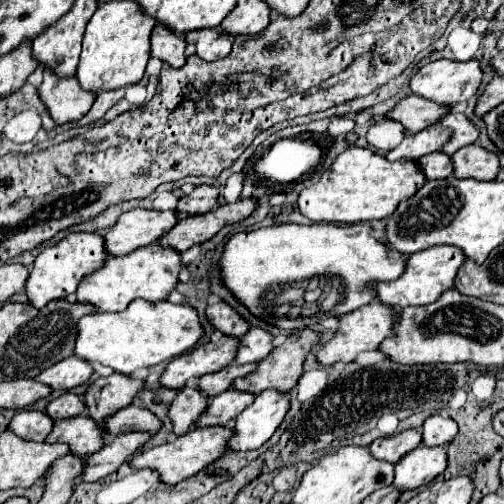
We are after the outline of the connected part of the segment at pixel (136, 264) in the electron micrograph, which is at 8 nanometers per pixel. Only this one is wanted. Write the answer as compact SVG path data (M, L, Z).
M155 242L131 254L113 256L107 260L107 264L103 264L103 268L99 268L99 272L91 272L91 276L85 276L83 284L79 284L77 288L77 302L91 304L103 312L121 312L135 298L159 302L165 300L165 296L177 286L181 270L181 254L173 248L163 248Z

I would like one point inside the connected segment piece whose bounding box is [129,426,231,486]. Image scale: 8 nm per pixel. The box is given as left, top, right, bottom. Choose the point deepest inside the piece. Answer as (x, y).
(190, 453)

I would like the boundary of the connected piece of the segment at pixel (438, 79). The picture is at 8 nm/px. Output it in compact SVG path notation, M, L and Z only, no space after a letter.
M437 60L419 68L419 72L409 80L409 88L421 98L453 108L475 96L481 78L483 72L477 60Z

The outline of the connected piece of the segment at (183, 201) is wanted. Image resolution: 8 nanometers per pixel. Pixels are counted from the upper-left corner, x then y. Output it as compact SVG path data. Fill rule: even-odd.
M197 186L191 194L179 198L175 212L179 212L179 216L205 214L217 206L217 200L219 200L219 190L215 186Z

